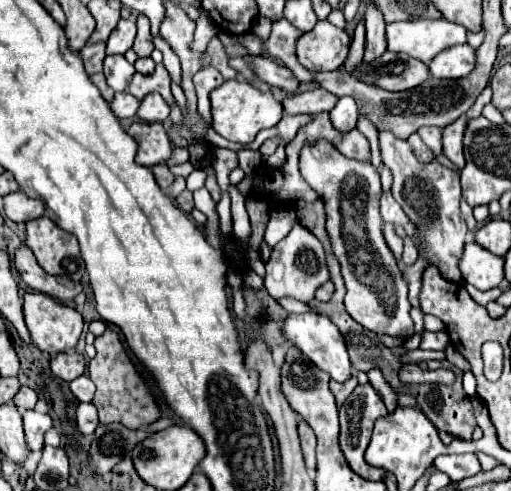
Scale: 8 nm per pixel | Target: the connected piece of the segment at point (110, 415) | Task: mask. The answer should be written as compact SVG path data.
M108 328L102 336L96 338L96 356L88 364L88 374L90 380L96 384L96 396L94 396L94 406L98 408L100 414L100 424L108 426L112 422L124 424L126 428L140 428L156 422L160 418L160 410L154 404L154 396L150 394L146 382L130 362L118 334Z

